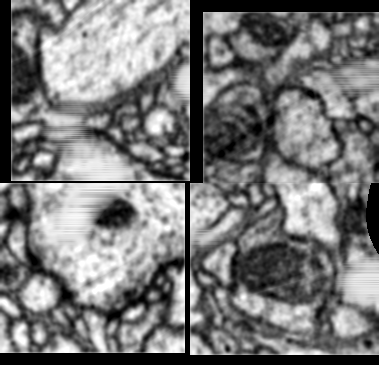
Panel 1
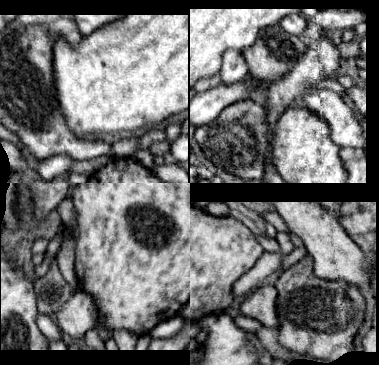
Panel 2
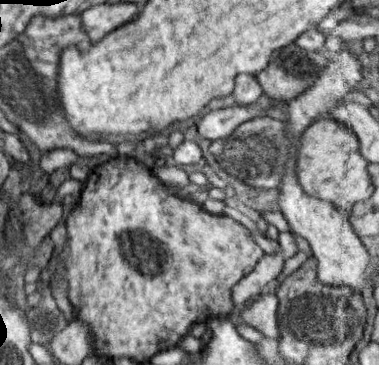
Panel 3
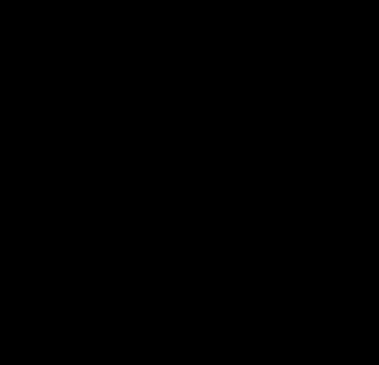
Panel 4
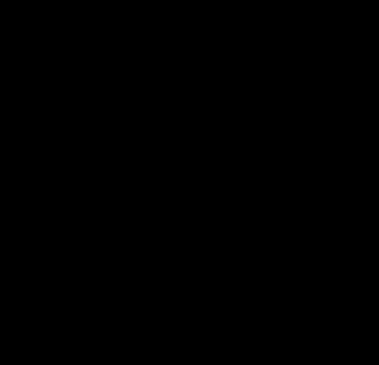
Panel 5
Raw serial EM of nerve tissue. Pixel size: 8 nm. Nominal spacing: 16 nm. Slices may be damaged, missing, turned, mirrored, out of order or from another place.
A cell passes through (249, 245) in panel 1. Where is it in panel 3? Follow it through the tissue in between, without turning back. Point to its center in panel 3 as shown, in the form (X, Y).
(319, 326)

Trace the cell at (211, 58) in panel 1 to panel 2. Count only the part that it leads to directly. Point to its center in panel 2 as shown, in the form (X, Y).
(233, 69)

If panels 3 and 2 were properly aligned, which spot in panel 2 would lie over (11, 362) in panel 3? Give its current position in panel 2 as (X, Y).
(17, 334)

